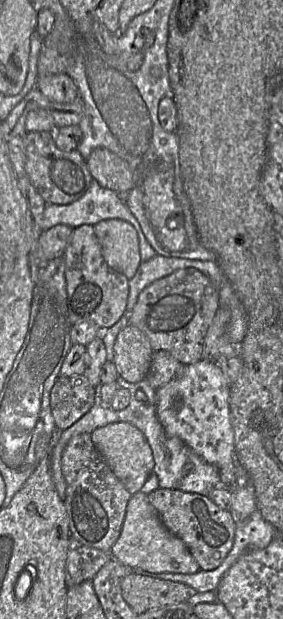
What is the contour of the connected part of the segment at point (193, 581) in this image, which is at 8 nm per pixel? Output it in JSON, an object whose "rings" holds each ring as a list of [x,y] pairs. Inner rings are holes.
{"rings":[[[227,562],[218,568],[210,571],[198,571],[195,574],[174,574],[174,573],[149,573],[144,570],[135,569],[134,573],[151,577],[154,579],[172,581],[185,584],[196,592],[215,592],[220,580],[223,576],[218,576],[223,570],[232,565],[227,565]]]}

